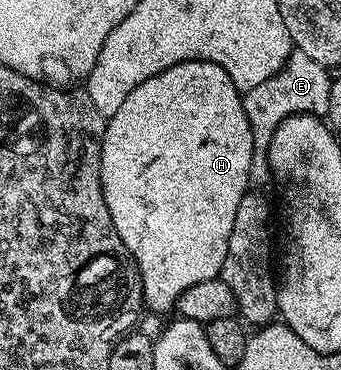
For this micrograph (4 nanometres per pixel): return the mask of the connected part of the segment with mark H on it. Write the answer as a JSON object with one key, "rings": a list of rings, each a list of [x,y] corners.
{"rings":[[[183,61],[181,64],[171,65],[170,68],[155,73],[155,77],[147,77],[143,85],[131,89],[131,94],[128,95],[127,101],[123,101],[122,107],[108,116],[105,136],[101,139],[101,188],[107,201],[107,209],[111,213],[111,221],[115,225],[115,233],[119,233],[123,245],[127,245],[129,254],[137,263],[145,294],[145,307],[148,310],[172,312],[176,308],[177,299],[187,289],[191,289],[191,285],[199,285],[199,281],[216,279],[220,276],[223,257],[227,257],[227,241],[235,225],[235,212],[239,210],[239,201],[243,201],[245,192],[251,187],[249,174],[252,152],[251,125],[243,109],[242,92],[237,91],[226,70],[219,64],[212,64],[211,61]]]}

